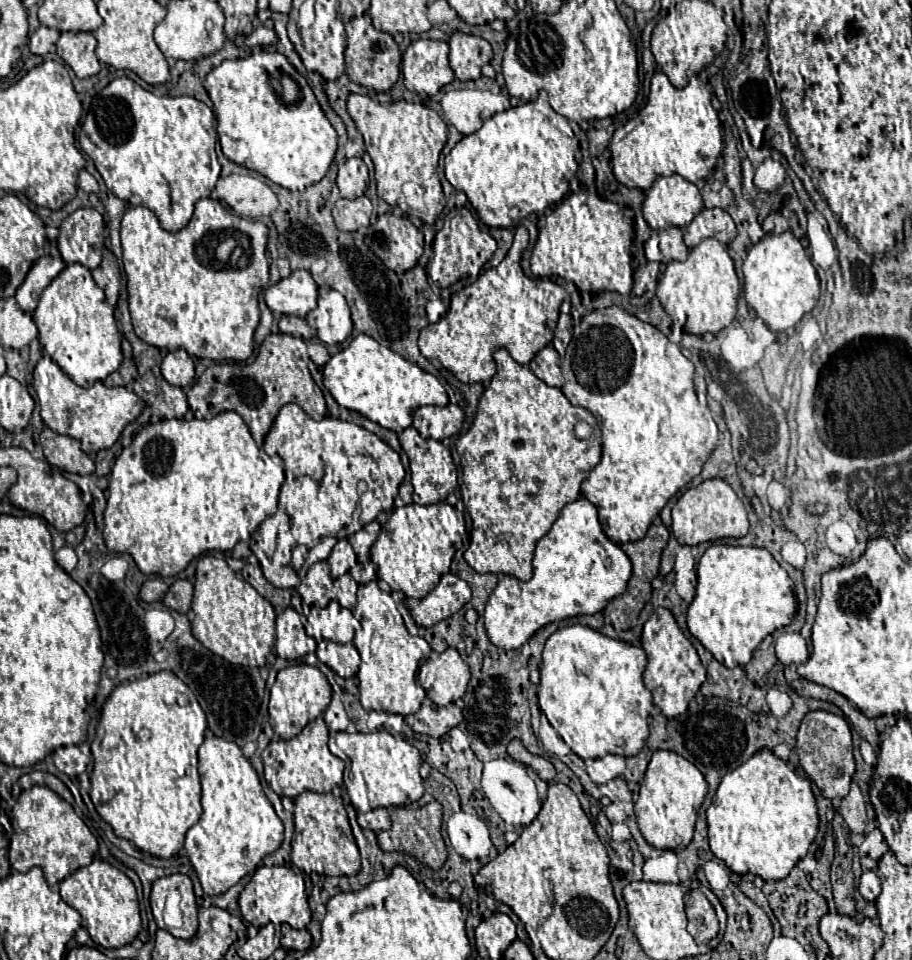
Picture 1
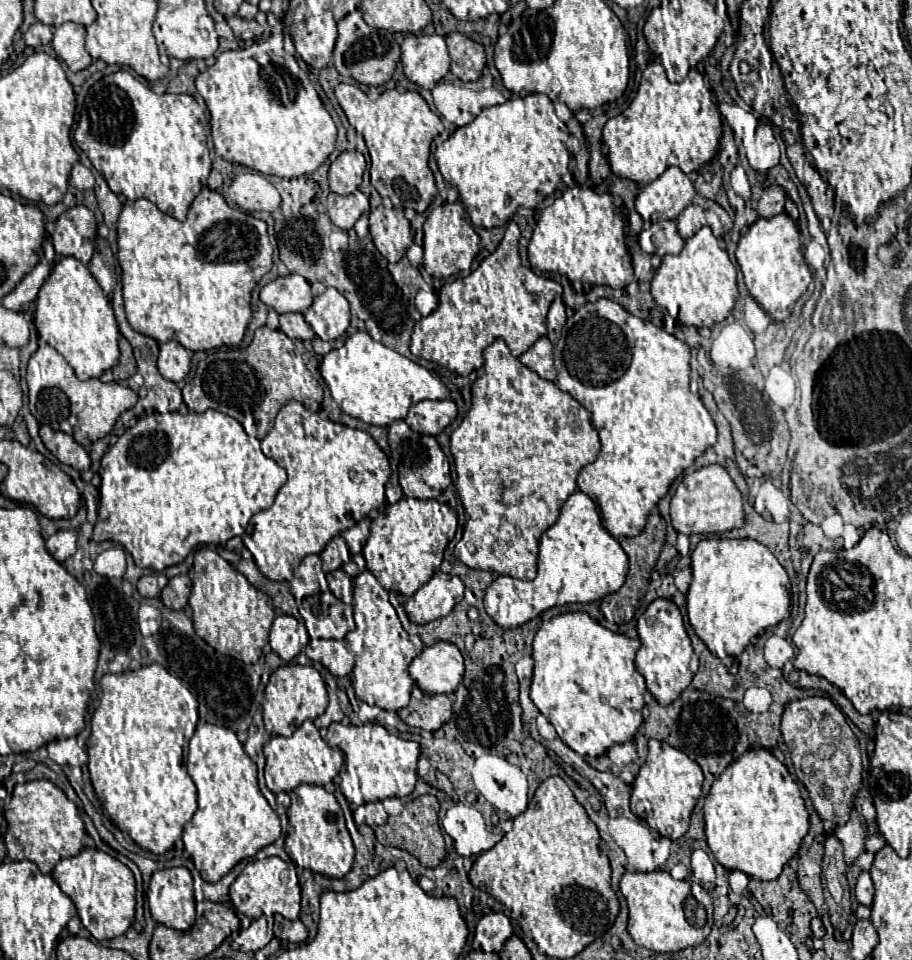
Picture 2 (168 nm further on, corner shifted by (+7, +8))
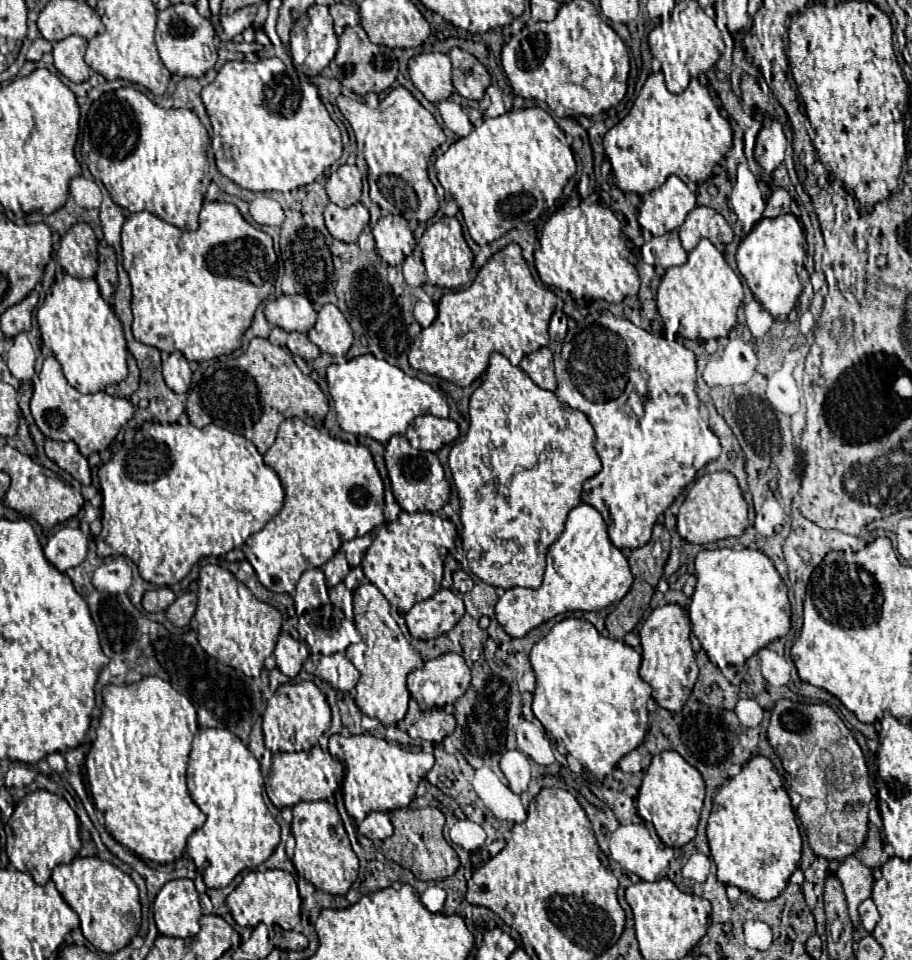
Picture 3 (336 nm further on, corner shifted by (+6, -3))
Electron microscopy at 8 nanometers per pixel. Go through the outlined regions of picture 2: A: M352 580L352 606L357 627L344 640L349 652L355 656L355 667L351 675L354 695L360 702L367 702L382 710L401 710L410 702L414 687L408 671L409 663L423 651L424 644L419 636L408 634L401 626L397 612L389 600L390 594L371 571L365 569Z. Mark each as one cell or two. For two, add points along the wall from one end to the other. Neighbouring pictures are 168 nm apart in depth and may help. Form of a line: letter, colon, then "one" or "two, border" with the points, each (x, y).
A: one

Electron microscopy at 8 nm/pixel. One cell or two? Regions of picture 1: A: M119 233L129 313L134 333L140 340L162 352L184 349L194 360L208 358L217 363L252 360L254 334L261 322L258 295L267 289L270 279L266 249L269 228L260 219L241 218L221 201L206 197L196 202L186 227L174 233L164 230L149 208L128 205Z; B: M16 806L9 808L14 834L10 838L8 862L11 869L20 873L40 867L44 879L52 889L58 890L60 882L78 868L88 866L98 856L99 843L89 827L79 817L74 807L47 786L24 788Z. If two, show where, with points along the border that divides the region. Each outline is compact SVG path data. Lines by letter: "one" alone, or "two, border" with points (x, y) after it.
A: one
B: one

